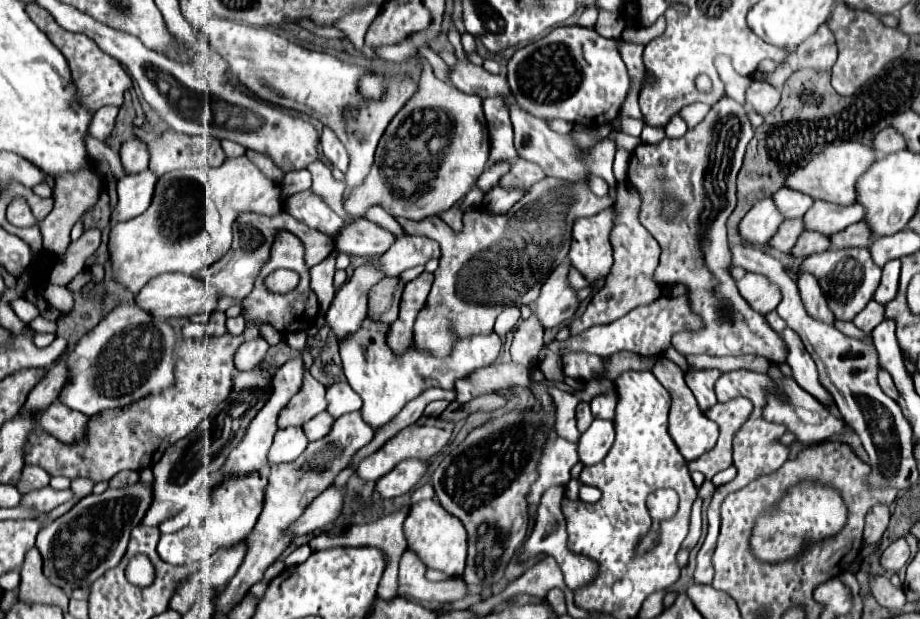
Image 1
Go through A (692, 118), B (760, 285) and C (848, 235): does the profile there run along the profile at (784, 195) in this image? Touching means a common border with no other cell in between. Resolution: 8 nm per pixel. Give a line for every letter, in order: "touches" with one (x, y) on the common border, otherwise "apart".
A: apart
B: apart
C: apart

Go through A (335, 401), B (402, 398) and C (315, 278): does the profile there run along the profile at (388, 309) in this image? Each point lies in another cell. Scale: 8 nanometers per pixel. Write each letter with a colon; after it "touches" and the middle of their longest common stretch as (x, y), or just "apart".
A: apart
B: touches (378, 321)
C: apart

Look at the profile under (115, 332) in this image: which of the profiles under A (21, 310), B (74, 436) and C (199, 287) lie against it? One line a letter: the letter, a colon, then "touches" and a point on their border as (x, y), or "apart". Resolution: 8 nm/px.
A: apart
B: touches (73, 409)
C: touches (148, 311)

